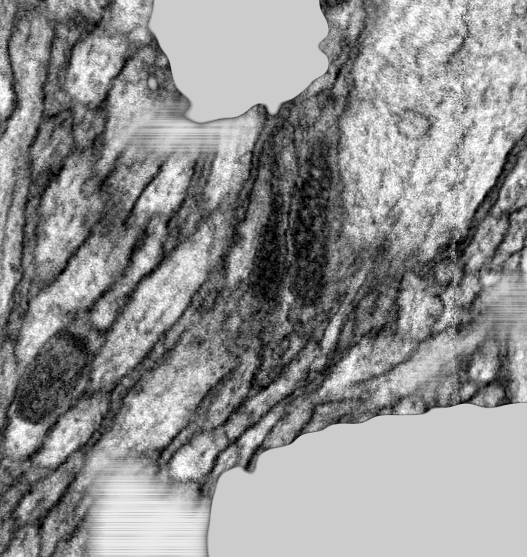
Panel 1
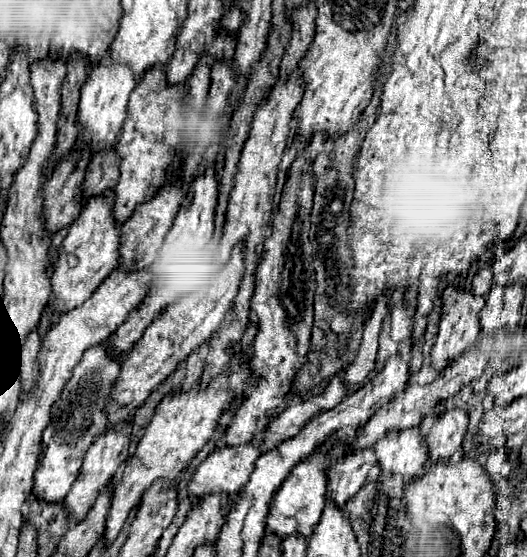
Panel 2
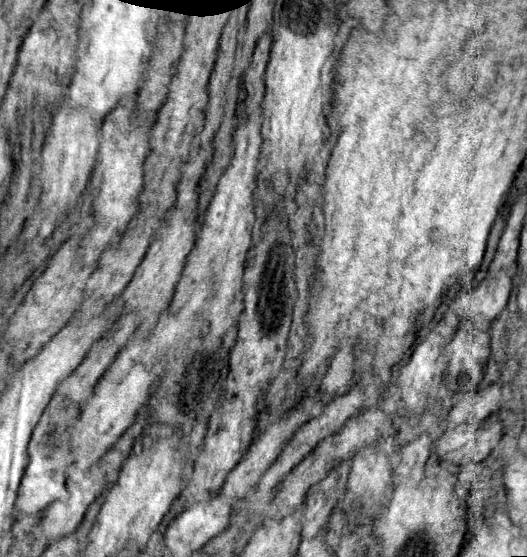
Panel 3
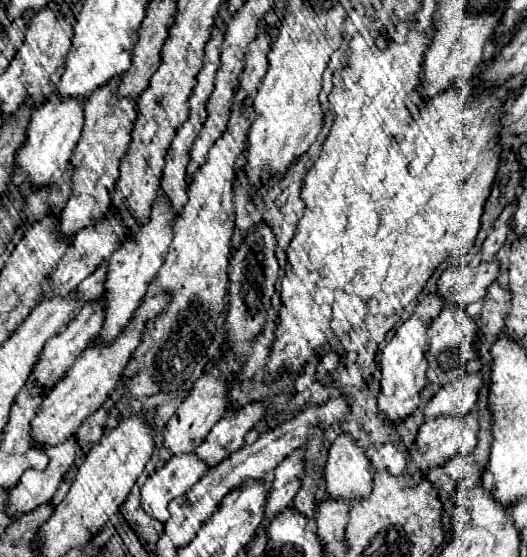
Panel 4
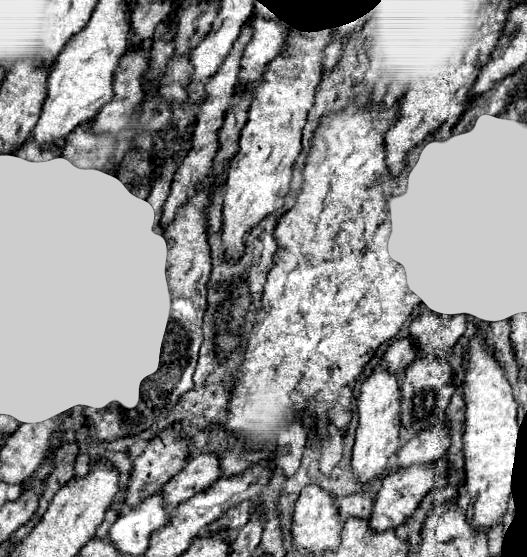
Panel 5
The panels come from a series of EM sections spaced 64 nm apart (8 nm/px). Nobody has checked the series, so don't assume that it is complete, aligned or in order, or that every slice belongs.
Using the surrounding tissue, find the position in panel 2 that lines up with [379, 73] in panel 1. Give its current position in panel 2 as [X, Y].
[410, 85]

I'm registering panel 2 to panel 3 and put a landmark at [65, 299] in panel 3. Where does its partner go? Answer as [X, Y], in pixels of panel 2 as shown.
[88, 270]

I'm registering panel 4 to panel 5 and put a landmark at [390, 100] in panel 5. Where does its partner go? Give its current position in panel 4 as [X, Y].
[403, 63]

